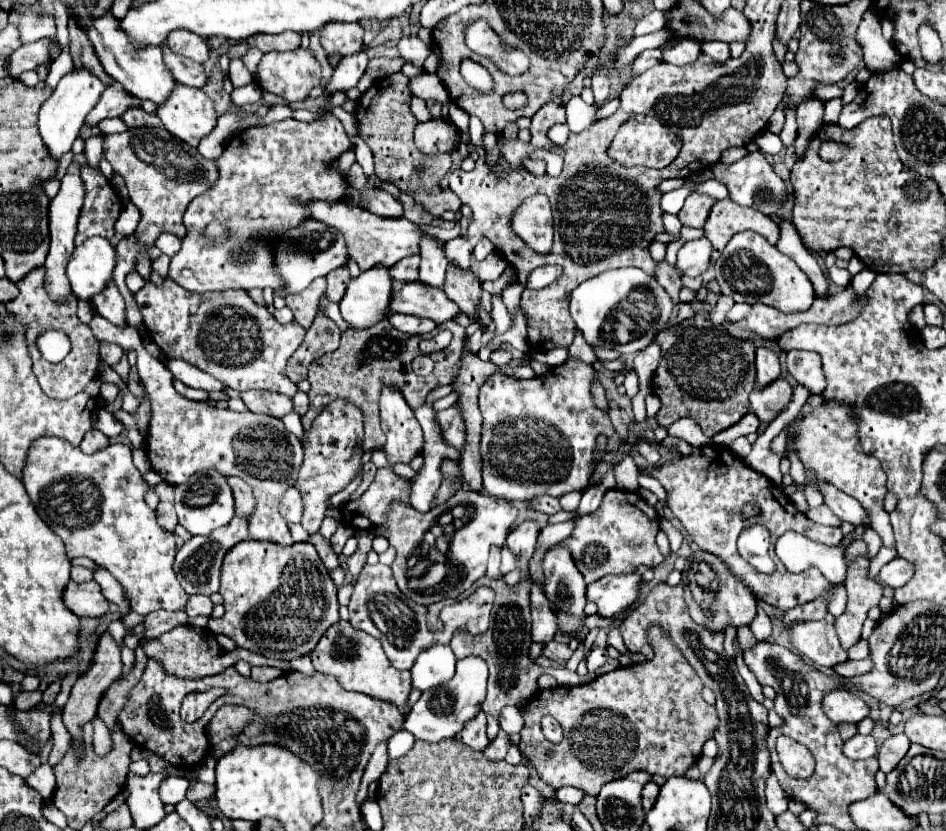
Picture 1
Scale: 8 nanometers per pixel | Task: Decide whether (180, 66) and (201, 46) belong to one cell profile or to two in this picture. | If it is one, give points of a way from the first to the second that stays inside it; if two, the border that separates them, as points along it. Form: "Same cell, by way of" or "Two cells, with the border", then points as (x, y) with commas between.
Two cells, with the border (166, 44), (171, 48), (171, 51), (174, 54), (183, 57), (188, 57), (189, 59), (196, 61), (197, 63), (203, 64)

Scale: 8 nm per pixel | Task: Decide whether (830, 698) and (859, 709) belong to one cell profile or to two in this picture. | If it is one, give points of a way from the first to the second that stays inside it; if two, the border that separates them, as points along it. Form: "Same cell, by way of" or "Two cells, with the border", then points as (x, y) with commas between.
Same cell, by way of (845, 707)

